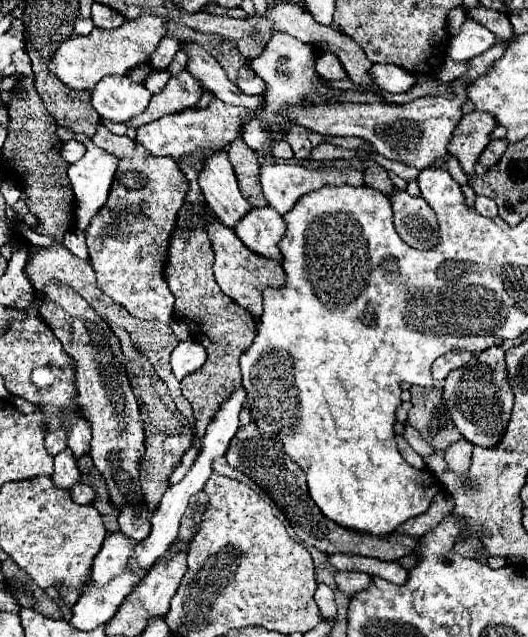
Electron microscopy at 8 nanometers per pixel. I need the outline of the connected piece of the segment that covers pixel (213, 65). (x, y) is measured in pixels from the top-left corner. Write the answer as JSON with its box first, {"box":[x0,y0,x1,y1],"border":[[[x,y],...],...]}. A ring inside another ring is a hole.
{"box":[184,43,264,109],"border":[[[184,43],[184,47],[188,51],[188,71],[220,101],[248,109],[258,109],[258,105],[264,103],[264,97],[260,95],[252,97],[240,93],[240,89],[226,77],[226,71],[220,67],[220,63],[210,53],[206,53],[204,47],[198,43]]]}

